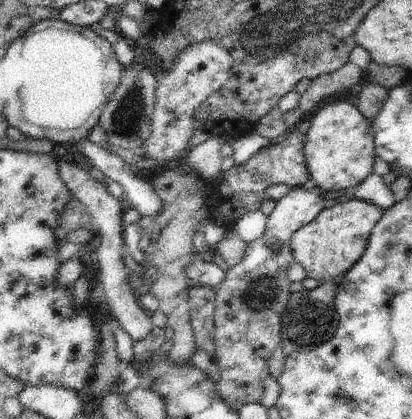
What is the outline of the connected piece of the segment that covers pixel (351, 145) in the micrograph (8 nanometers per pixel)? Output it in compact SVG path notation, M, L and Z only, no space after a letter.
M338 101L320 109L312 120L306 145L306 156L312 184L329 195L357 188L374 172L377 154L377 131L373 122L352 102Z

